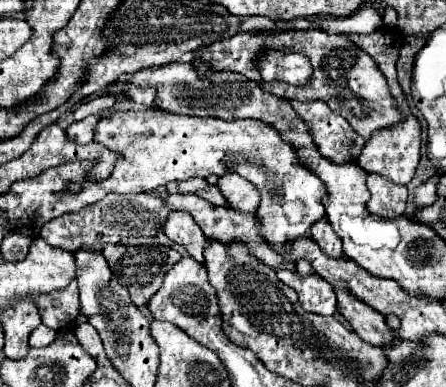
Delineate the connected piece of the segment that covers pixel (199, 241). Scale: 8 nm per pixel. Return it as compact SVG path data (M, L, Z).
M171 211L165 221L163 231L171 241L183 243L183 247L189 251L189 255L193 259L203 263L203 249L207 245L207 239L205 239L201 227L193 221L193 217L189 213Z

